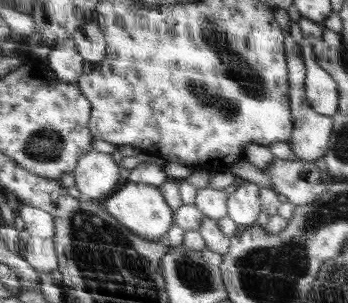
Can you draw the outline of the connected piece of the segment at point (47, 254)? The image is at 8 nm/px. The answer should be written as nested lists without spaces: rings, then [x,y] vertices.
[[[26,236],[24,243],[24,260],[27,260],[37,271],[50,273],[60,264],[57,258],[56,243],[53,238]]]

